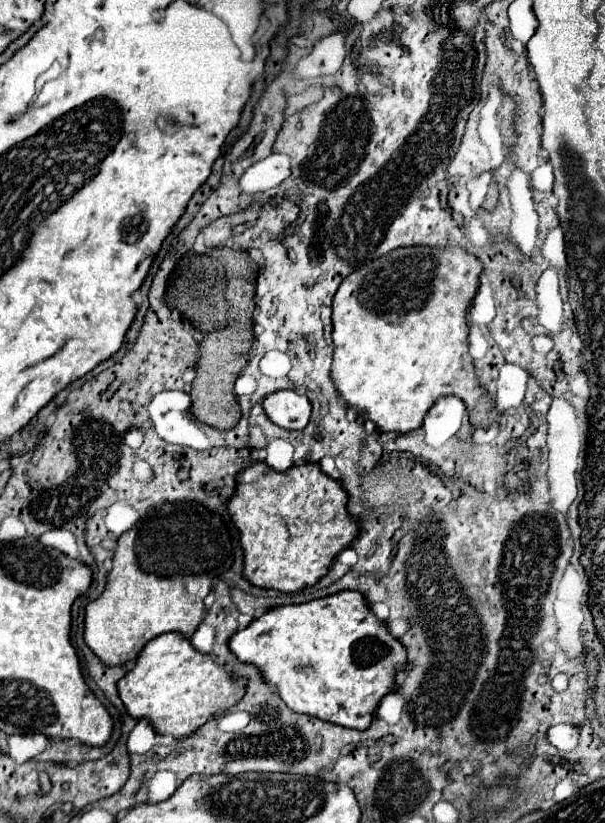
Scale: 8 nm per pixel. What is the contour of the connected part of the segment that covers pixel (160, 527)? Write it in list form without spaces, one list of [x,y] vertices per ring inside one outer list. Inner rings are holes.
[[[179,503],[179,505],[167,505],[167,507],[163,509],[163,513],[153,513],[153,515],[149,515],[149,517],[141,519],[131,531],[123,533],[123,535],[119,537],[119,541],[117,541],[117,551],[115,551],[115,555],[113,555],[113,569],[111,569],[111,573],[107,575],[105,591],[103,591],[95,601],[91,601],[91,603],[85,607],[85,633],[83,633],[83,639],[85,639],[87,647],[89,647],[105,665],[115,667],[115,665],[125,665],[127,661],[133,661],[133,659],[139,655],[139,651],[145,647],[145,643],[151,641],[153,637],[157,637],[157,633],[171,633],[171,631],[177,631],[177,633],[181,633],[183,637],[189,639],[189,637],[195,633],[195,629],[199,627],[199,623],[201,623],[201,617],[203,617],[203,611],[205,611],[203,599],[205,599],[205,597],[209,595],[209,591],[211,591],[211,581],[213,581],[217,575],[221,575],[227,567],[231,567],[233,547],[237,547],[237,551],[239,551],[239,545],[233,545],[233,543],[239,543],[235,531],[237,531],[237,529],[233,529],[229,517],[223,519],[221,515],[207,511],[203,505],[197,505],[197,503],[195,503],[195,505],[193,505],[193,503]]]

